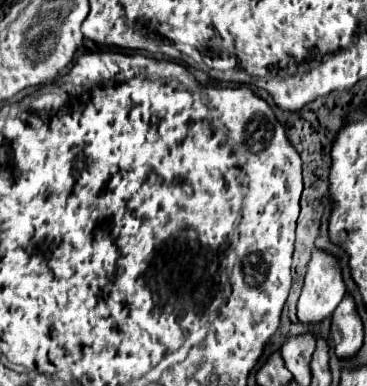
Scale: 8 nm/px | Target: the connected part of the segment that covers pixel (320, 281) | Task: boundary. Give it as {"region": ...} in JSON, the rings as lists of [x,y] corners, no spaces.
{"region":[[[314,249],[298,299],[298,319],[304,325],[320,325],[330,319],[346,289],[338,261],[326,251]]]}

